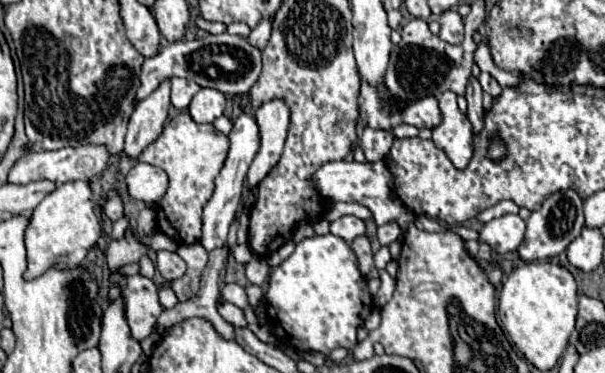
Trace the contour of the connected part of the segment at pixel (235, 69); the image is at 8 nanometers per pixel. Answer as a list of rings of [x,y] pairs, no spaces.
[[[227,32],[213,36],[207,34],[205,38],[197,40],[179,40],[173,44],[163,44],[161,52],[153,58],[145,58],[141,66],[141,88],[137,90],[137,100],[147,98],[165,78],[189,78],[199,86],[215,88],[223,94],[247,94],[249,88],[261,76],[261,50],[249,44],[243,36],[231,36]]]

